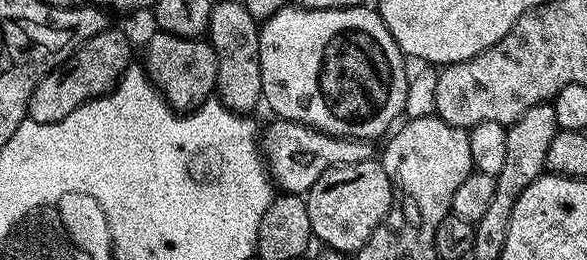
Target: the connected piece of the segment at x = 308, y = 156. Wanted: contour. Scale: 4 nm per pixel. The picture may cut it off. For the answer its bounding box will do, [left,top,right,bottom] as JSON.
[260,118,376,196]

